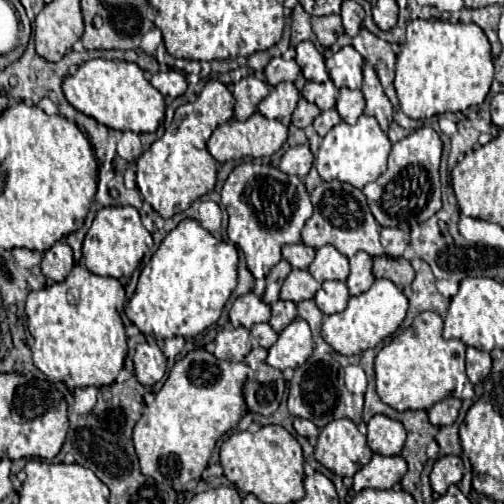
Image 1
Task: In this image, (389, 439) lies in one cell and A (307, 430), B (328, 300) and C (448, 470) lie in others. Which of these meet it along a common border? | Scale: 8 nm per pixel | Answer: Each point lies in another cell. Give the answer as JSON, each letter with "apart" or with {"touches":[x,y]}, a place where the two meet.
{"A":"apart","B":"apart","C":"apart"}

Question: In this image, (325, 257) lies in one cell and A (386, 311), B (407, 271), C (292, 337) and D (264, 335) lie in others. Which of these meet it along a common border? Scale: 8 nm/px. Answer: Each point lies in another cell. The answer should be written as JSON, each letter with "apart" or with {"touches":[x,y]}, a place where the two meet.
{"A":"apart","B":"apart","C":"apart","D":"apart"}

